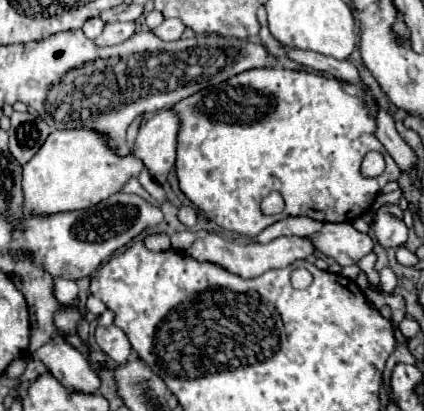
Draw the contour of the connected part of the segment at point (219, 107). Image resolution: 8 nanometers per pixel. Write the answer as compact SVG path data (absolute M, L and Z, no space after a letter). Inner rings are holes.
M270 66L270 68L254 68L254 70L246 70L242 74L236 74L232 78L228 78L226 82L220 82L214 88L206 88L194 96L188 96L186 100L180 100L174 110L178 112L178 116L182 116L182 132L180 132L180 142L182 142L182 154L180 154L180 168L176 168L178 180L180 180L180 190L186 194L188 200L192 200L204 214L208 220L216 222L220 228L230 230L230 232L238 232L244 236L258 236L264 228L268 228L270 224L288 218L288 216L306 216L318 222L354 222L356 218L360 218L366 210L370 210L370 204L374 204L376 196L380 194L380 190L392 182L400 178L400 168L398 164L392 160L392 156L386 152L386 148L380 144L380 140L374 136L376 132L376 114L378 114L378 104L372 99L369 90L364 84L350 84L336 80L336 78L324 78L324 76L316 76L310 72L296 72L296 70L288 70L282 66ZM368 152L380 152L386 160L386 170L384 174L376 176L376 178L364 178L360 172L360 164L364 160L364 156ZM272 192L280 192L280 196L284 198L284 210L280 214L274 216L264 216L260 210L260 202Z

